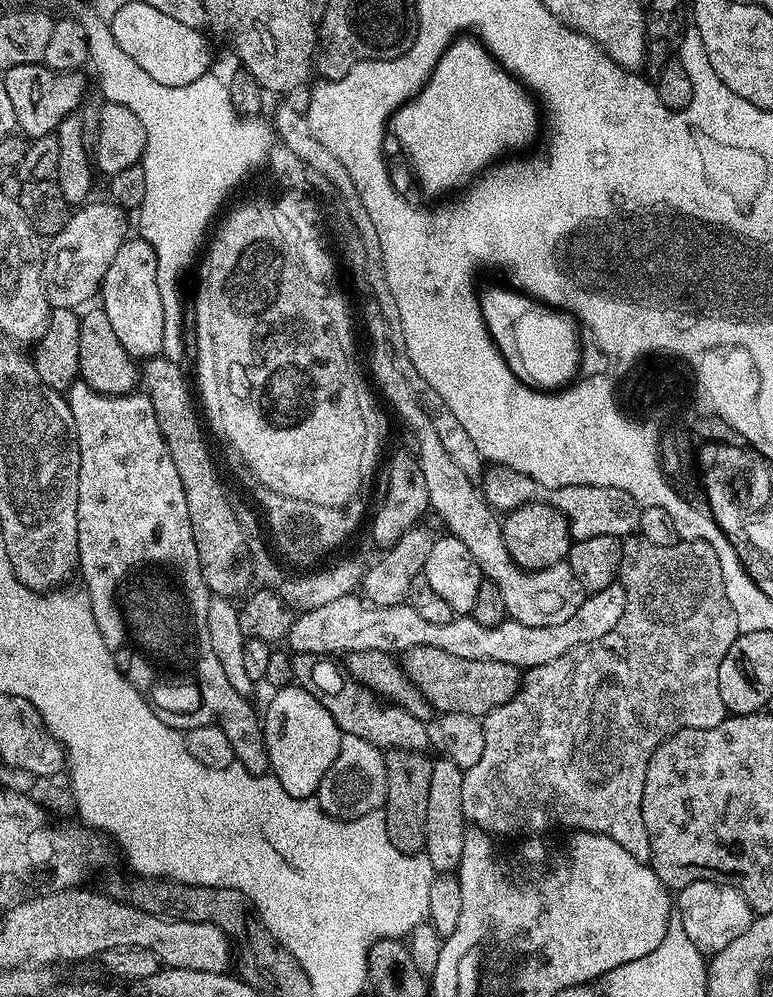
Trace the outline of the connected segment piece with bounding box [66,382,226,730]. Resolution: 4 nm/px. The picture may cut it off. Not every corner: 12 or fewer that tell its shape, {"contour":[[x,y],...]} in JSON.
{"contour":[[67,389],[78,576],[177,730],[226,680],[184,580],[186,490],[147,394]]}

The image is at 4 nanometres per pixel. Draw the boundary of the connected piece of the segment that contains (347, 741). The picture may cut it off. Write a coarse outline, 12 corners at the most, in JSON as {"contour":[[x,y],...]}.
{"contour":[[341,735],[314,797],[336,820],[383,809],[384,752]]}

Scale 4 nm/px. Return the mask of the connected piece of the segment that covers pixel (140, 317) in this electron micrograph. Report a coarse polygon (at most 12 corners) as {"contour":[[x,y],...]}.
{"contour":[[128,246],[98,296],[133,358],[160,352],[155,256]]}

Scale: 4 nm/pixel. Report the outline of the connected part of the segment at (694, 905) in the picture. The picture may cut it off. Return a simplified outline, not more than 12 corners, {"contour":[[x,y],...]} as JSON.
{"contour":[[713,880],[674,896],[686,938],[705,954],[754,919],[742,893]]}

